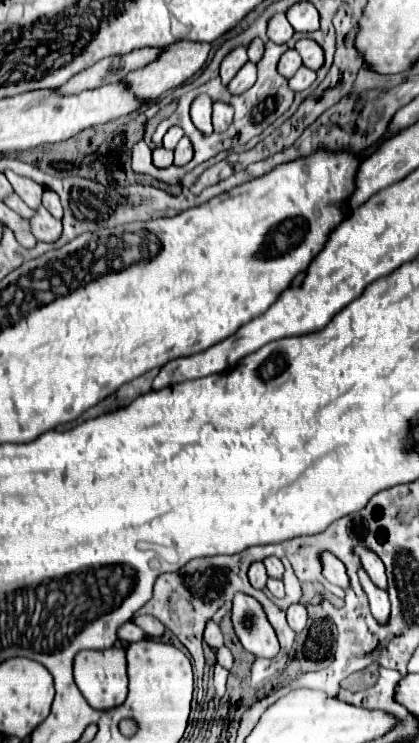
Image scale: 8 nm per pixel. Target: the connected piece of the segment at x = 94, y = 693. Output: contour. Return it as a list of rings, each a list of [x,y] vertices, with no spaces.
[[[124,648],[108,650],[82,650],[74,658],[74,682],[86,702],[96,710],[106,710],[118,706],[126,700],[128,694],[128,676],[126,676],[126,656]]]

